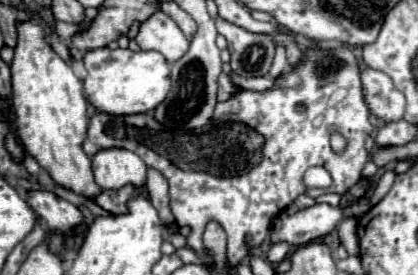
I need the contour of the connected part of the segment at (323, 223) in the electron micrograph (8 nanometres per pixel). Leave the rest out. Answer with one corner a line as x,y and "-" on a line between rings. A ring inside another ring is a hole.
361,199
349,207
331,207
331,205
313,205
297,211
295,215
281,213
275,217
271,227
271,243
289,243
289,245
305,245
317,237
331,233
343,215
359,217
371,209
367,199

